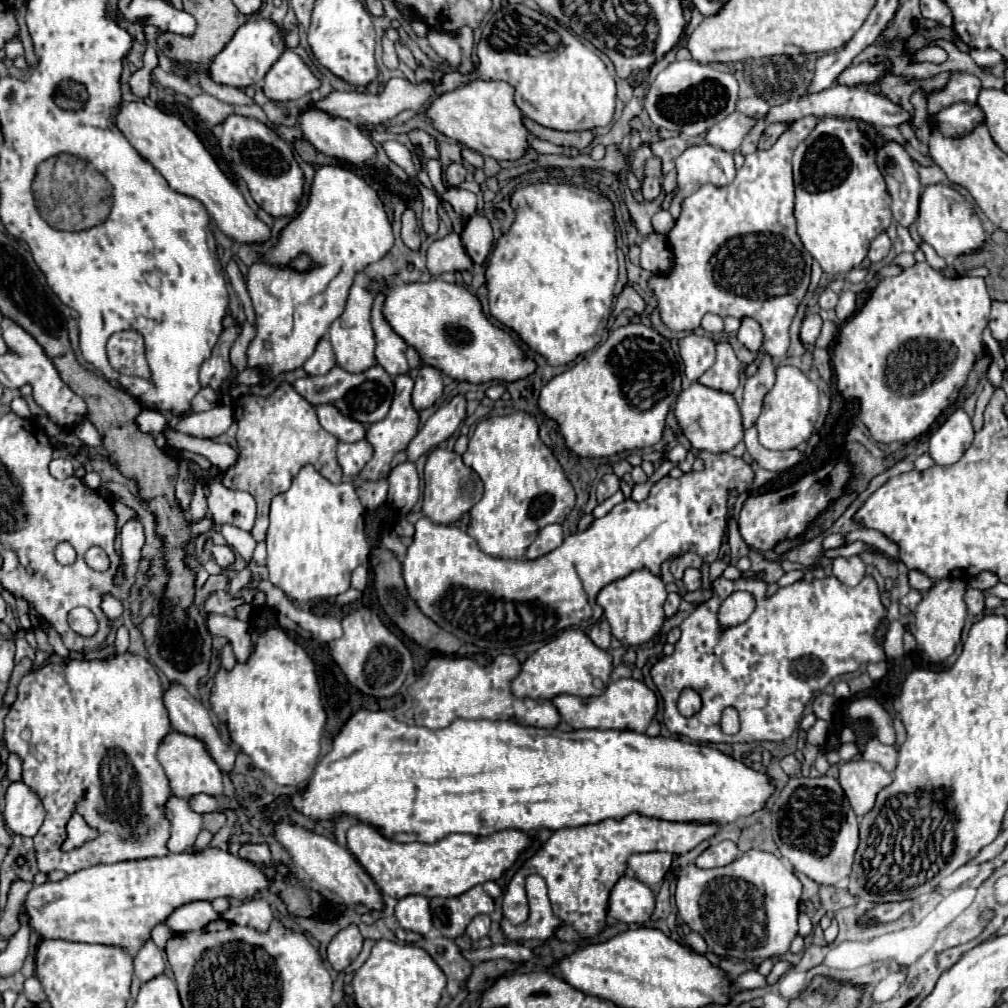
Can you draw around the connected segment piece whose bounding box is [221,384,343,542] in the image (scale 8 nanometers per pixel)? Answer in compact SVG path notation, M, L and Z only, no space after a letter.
M281 384L269 398L241 396L235 402L235 418L239 424L237 444L239 458L235 466L223 472L223 486L231 490L247 490L257 502L257 520L251 530L257 542L265 540L269 526L269 504L277 494L289 490L295 474L311 464L331 484L341 482L341 468L335 458L337 438L331 436L317 420L315 408L295 392L291 384Z

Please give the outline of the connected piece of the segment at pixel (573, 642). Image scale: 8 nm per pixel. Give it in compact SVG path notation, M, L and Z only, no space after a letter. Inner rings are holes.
M565 630L543 648L533 652L521 666L519 676L513 680L513 694L519 698L545 698L551 700L559 694L573 694L573 696L601 696L605 688L595 688L595 682L601 680L603 684L609 682L613 670L613 658L607 650L595 646L591 638L583 630Z

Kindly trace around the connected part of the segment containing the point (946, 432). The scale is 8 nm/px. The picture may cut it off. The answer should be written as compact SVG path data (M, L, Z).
M957 408L929 440L929 456L939 466L955 464L973 442L973 424L963 408Z

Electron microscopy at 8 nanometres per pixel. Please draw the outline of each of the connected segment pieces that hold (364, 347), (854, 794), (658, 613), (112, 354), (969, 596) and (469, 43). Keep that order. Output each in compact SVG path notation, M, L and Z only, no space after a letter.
M357 284L351 286L343 314L329 328L329 342L333 346L337 366L341 366L343 370L347 370L351 374L359 374L375 364L375 356L373 356L375 334L373 334L371 322L369 322L371 304L373 304L373 296L365 286L357 286Z
M857 758L839 766L839 784L845 790L845 796L849 798L857 816L867 814L875 804L875 796L879 794L879 790L883 790L891 782L893 776L875 762Z
M643 568L643 570L631 572L621 580L607 584L599 592L597 604L605 610L605 618L611 624L611 632L619 642L629 646L641 646L661 630L665 622L665 616L663 616L665 598L667 598L667 590L663 580Z
M117 332L107 342L107 358L113 370L119 374L133 374L149 378L149 366L145 360L143 338L139 332Z
M969 588L965 592L965 604L967 604L967 612L977 616L983 612L985 608L985 598L983 598L983 592L981 590L975 590L975 588Z
M467 26L461 28L459 34L457 34L457 40L459 40L461 48L463 48L463 56L465 56L471 64L475 64L475 62L473 62L473 56L471 56L471 48L473 48L473 30L467 28Z

